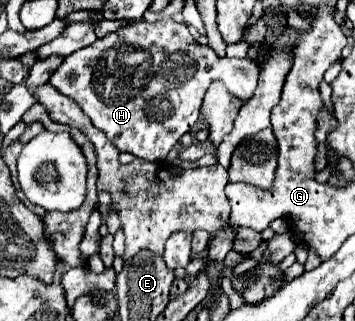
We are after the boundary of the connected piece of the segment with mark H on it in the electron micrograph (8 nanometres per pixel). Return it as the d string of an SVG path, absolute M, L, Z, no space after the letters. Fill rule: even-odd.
M172 18L154 24L138 20L136 24L128 24L118 32L98 38L94 44L82 48L80 52L66 56L56 68L56 72L50 76L50 84L60 94L70 96L74 102L78 102L84 114L92 120L92 124L100 128L116 144L116 148L120 148L120 152L132 152L134 156L146 160L166 160L178 138L194 128L200 116L198 112L202 106L202 98L214 80L224 82L228 92L232 92L240 100L248 100L258 82L256 64L252 64L250 58L220 58L210 46L196 44L190 38L188 28L176 24ZM174 52L176 66L164 66L168 56Z

